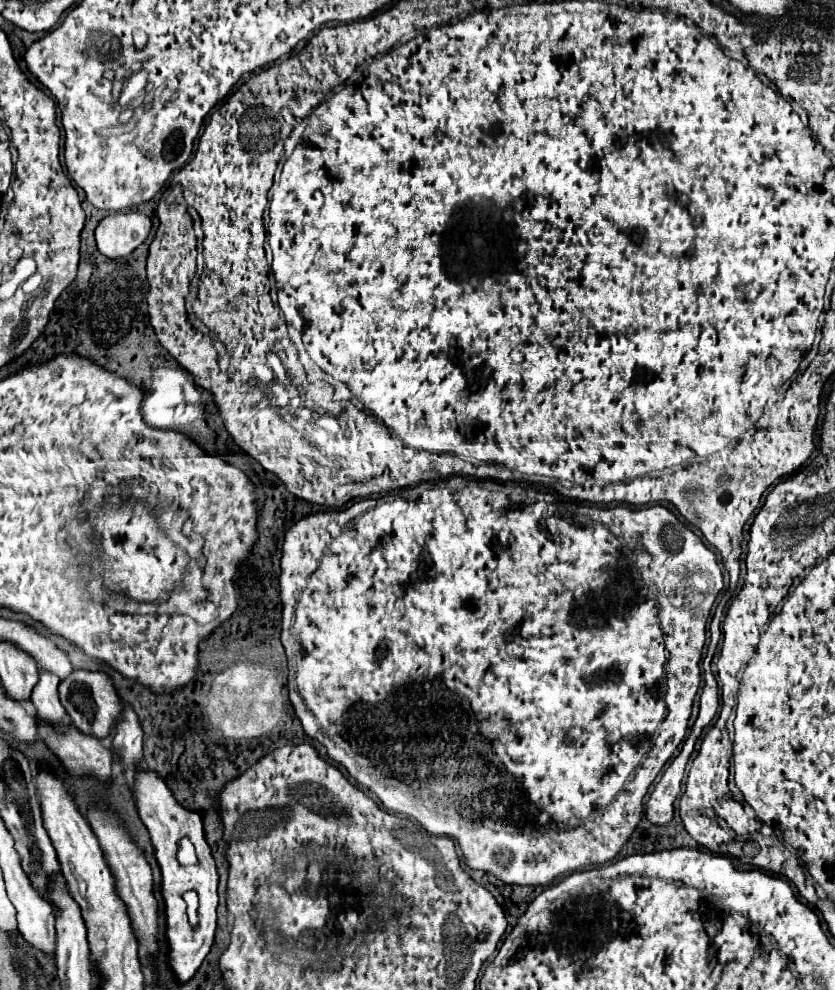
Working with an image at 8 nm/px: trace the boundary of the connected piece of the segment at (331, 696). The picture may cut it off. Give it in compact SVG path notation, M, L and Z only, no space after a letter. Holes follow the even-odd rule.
M415 486L415 488L403 490L397 498L393 498L389 502L371 506L371 500L361 500L361 502L349 506L349 508L353 510L351 516L355 516L355 520L351 524L347 524L349 522L347 520L349 518L347 510L341 510L341 512L319 512L306 516L299 520L297 524L293 524L287 530L285 542L283 542L283 558L281 558L281 574L279 574L279 584L281 584L281 594L279 596L281 596L281 602L283 602L281 642L283 642L286 651L289 649L289 652L287 652L289 700L293 702L295 714L297 714L297 718L303 724L305 734L309 738L313 738L313 740L321 742L327 748L329 758L333 762L345 766L347 772L349 772L349 776L353 776L357 780L357 784L361 784L369 792L373 792L387 810L393 810L397 814L403 814L403 816L419 822L431 834L449 836L449 838L457 840L459 846L461 846L461 852L463 852L463 860L465 860L465 864L469 868L491 872L493 876L497 876L505 884L549 884L557 876L565 876L565 874L569 874L573 870L607 864L611 858L615 858L615 854L621 850L621 846L629 840L631 832L635 830L637 822L641 820L641 814L643 814L643 798L645 798L649 786L653 784L653 780L657 778L657 774L661 772L661 768L665 766L665 762L673 756L673 752L677 750L679 742L683 740L683 736L687 732L687 722L689 722L689 716L691 716L691 706L693 706L693 700L695 700L695 694L697 694L699 682L701 682L701 678L699 678L699 662L701 662L701 650L703 650L703 644L705 644L707 616L711 612L711 606L713 606L717 594L723 590L723 576L721 576L721 568L717 564L715 554L701 542L699 536L695 536L689 528L685 528L677 520L677 516L673 512L669 512L661 504L647 506L647 508L627 508L627 506L597 508L597 506L587 506L587 504L575 504L575 502L569 500L569 510L567 510L565 500L559 498L557 494L541 492L541 490L527 488L527 486L513 486L513 492L509 492L509 494L503 492L503 490L487 490L487 488L477 488L477 486L475 488L469 488L467 486L467 488L461 488L461 490ZM329 524L335 524L335 532L343 532L343 536L335 536L337 540L331 540L333 538L333 530L331 530L331 534L329 530L326 530ZM361 572L365 572L365 584L363 586L351 586L351 584L357 584L357 578L361 578Z

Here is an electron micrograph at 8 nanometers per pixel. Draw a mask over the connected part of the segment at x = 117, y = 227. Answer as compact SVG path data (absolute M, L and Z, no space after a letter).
M139 212L105 216L95 228L95 240L107 258L123 258L131 254L151 230L151 220Z

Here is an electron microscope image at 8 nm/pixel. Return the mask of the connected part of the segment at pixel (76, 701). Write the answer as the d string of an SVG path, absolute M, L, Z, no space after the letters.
M73 670L59 684L59 700L61 700L63 708L67 710L67 714L71 718L71 724L75 724L75 728L79 728L83 734L95 736L99 740L113 734L117 712L121 708L121 700L115 692L115 686L113 686L111 678L105 672Z

